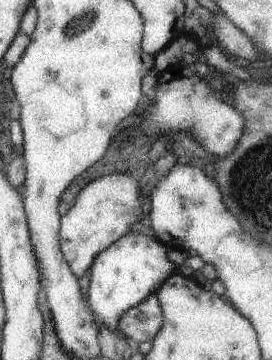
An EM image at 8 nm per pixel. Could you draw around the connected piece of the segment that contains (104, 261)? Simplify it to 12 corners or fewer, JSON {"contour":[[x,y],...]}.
{"contour":[[129,232],[97,254],[86,300],[103,325],[153,295],[177,266]]}

